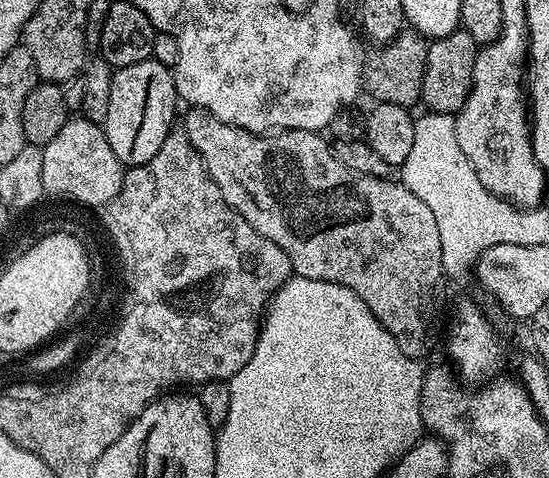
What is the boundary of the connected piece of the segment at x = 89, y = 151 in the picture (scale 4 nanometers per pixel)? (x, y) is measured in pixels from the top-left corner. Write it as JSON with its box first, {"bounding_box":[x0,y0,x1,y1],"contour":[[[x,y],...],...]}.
{"bounding_box":[41,115,124,207],"contour":[[[81,115],[71,116],[52,143],[41,146],[44,155],[44,190],[62,201],[105,207],[120,191],[124,167],[108,144],[105,128]]]}

